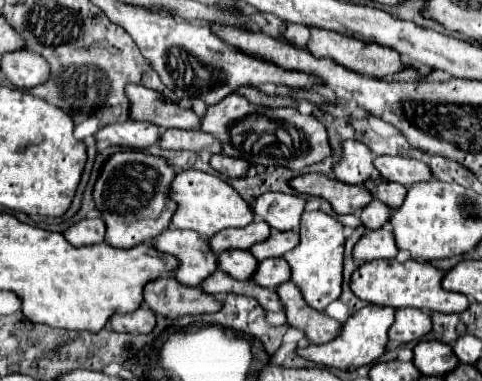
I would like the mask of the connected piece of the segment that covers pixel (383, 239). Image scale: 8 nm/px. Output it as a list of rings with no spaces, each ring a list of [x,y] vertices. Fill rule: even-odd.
[[[381,227],[377,231],[367,231],[363,239],[353,249],[353,259],[357,263],[367,263],[375,259],[395,259],[399,253],[399,247],[393,243],[393,231],[391,227]]]

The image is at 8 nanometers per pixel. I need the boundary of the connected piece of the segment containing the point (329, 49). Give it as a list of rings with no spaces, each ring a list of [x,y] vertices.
[[[309,27],[311,29],[311,37],[307,41],[307,49],[315,55],[315,57],[331,57],[335,63],[355,71],[355,73],[365,73],[369,77],[391,77],[393,73],[403,69],[401,57],[397,51],[389,49],[389,47],[381,47],[379,43],[365,43],[361,39],[353,39],[349,35],[341,35],[337,31],[327,31],[327,29],[319,29],[319,27]]]

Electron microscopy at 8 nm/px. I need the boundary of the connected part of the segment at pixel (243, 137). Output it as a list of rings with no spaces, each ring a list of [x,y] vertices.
[[[231,93],[223,101],[211,105],[203,117],[201,131],[211,133],[215,139],[219,139],[225,155],[245,159],[251,165],[281,165],[293,171],[301,171],[331,155],[327,129],[315,115],[301,115],[295,107],[271,109],[251,105],[239,93]]]

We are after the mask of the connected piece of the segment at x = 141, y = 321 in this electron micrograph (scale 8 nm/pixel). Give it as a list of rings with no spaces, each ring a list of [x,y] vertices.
[[[139,307],[133,313],[127,315],[113,315],[109,319],[113,331],[119,333],[143,333],[149,335],[155,329],[155,313],[149,307]]]

